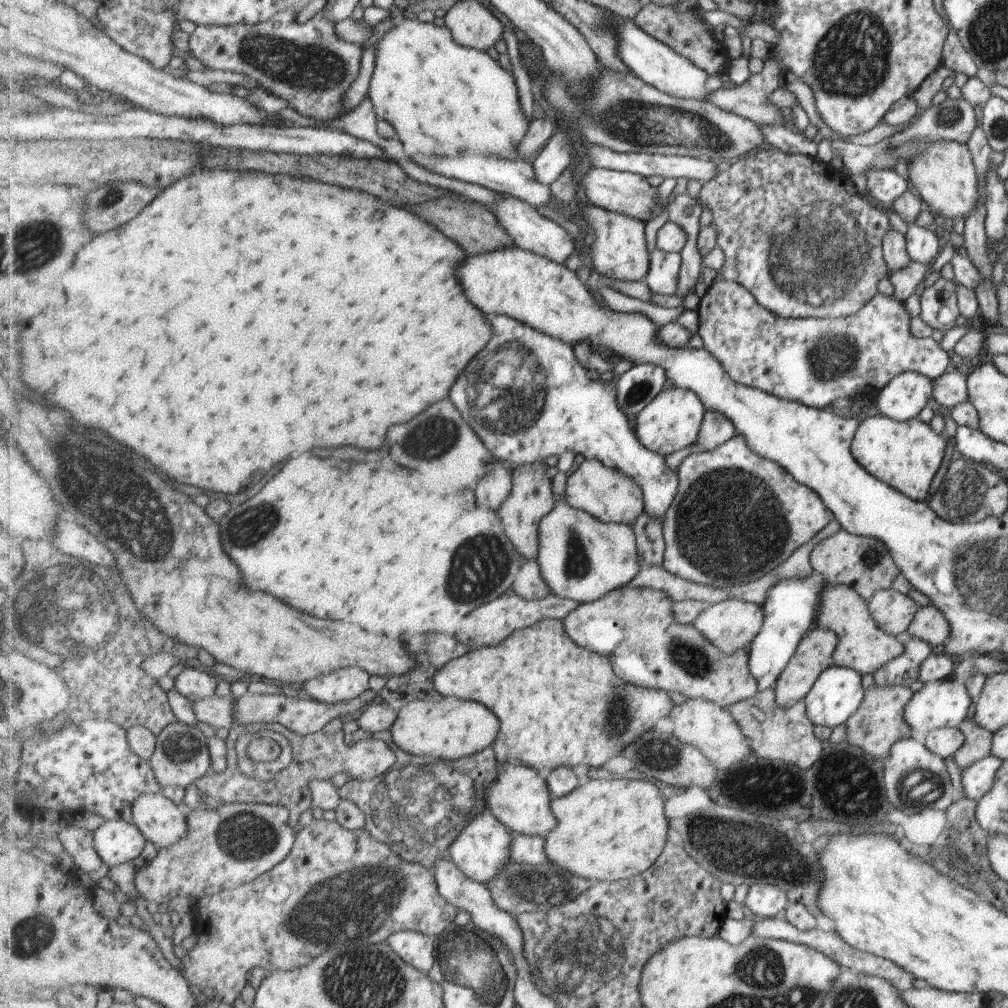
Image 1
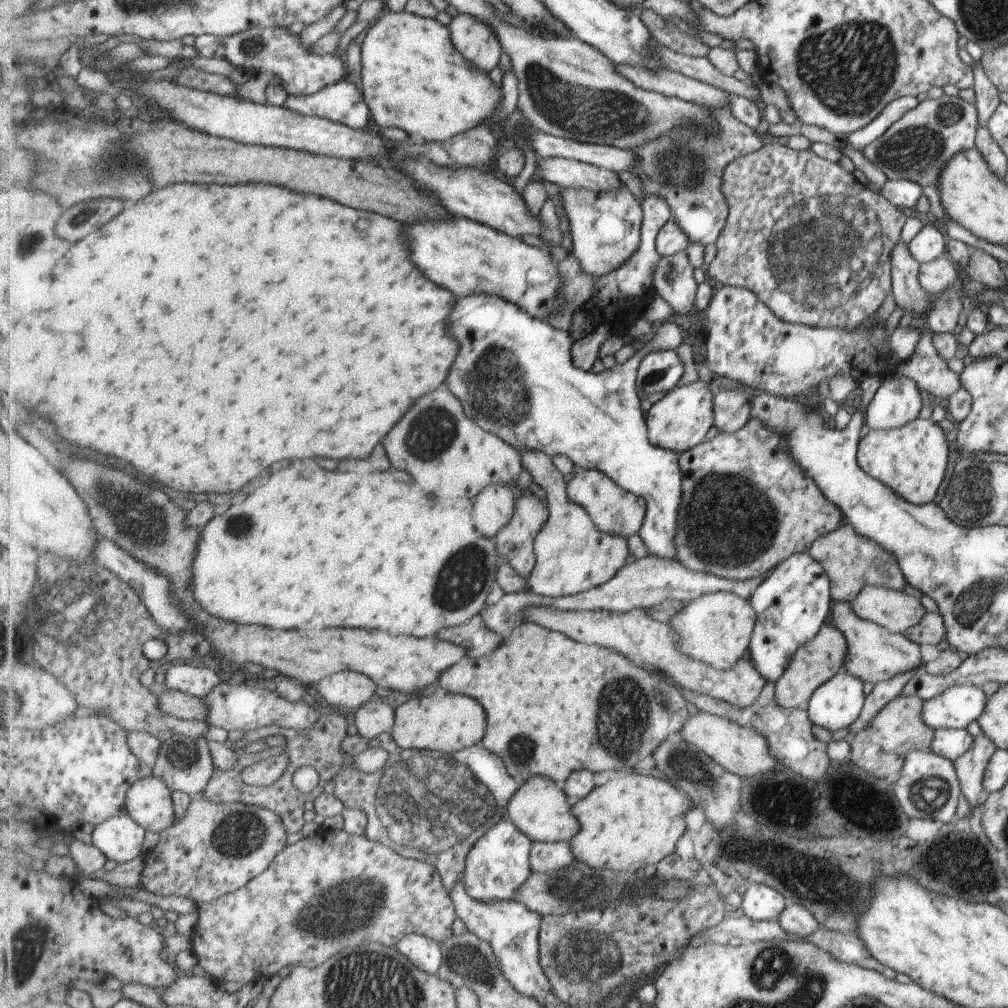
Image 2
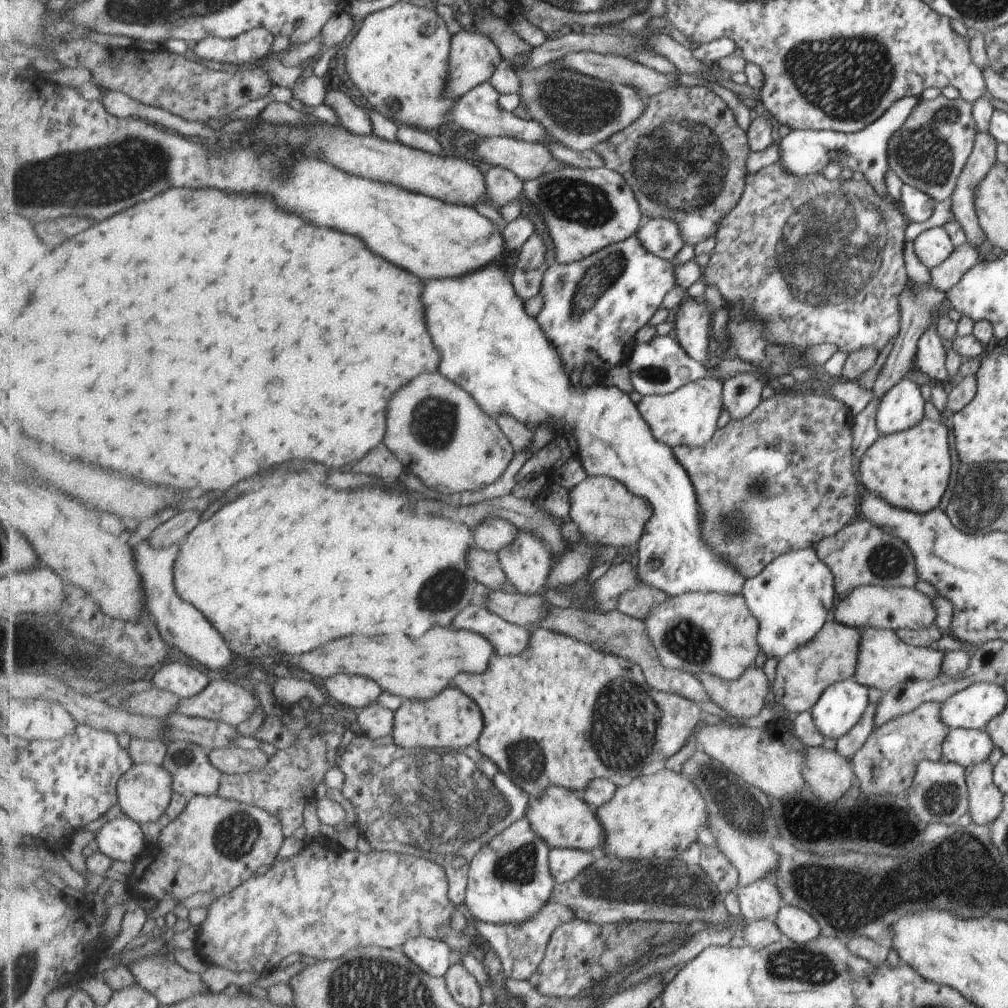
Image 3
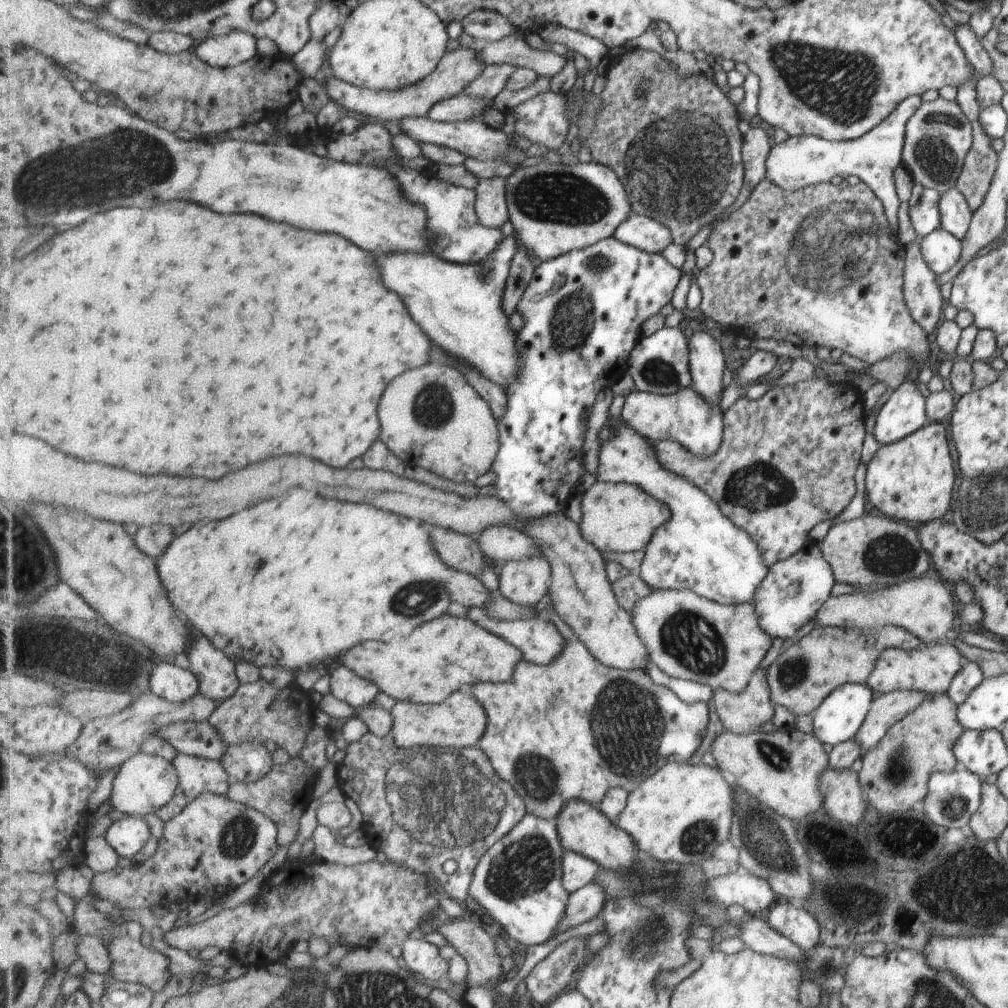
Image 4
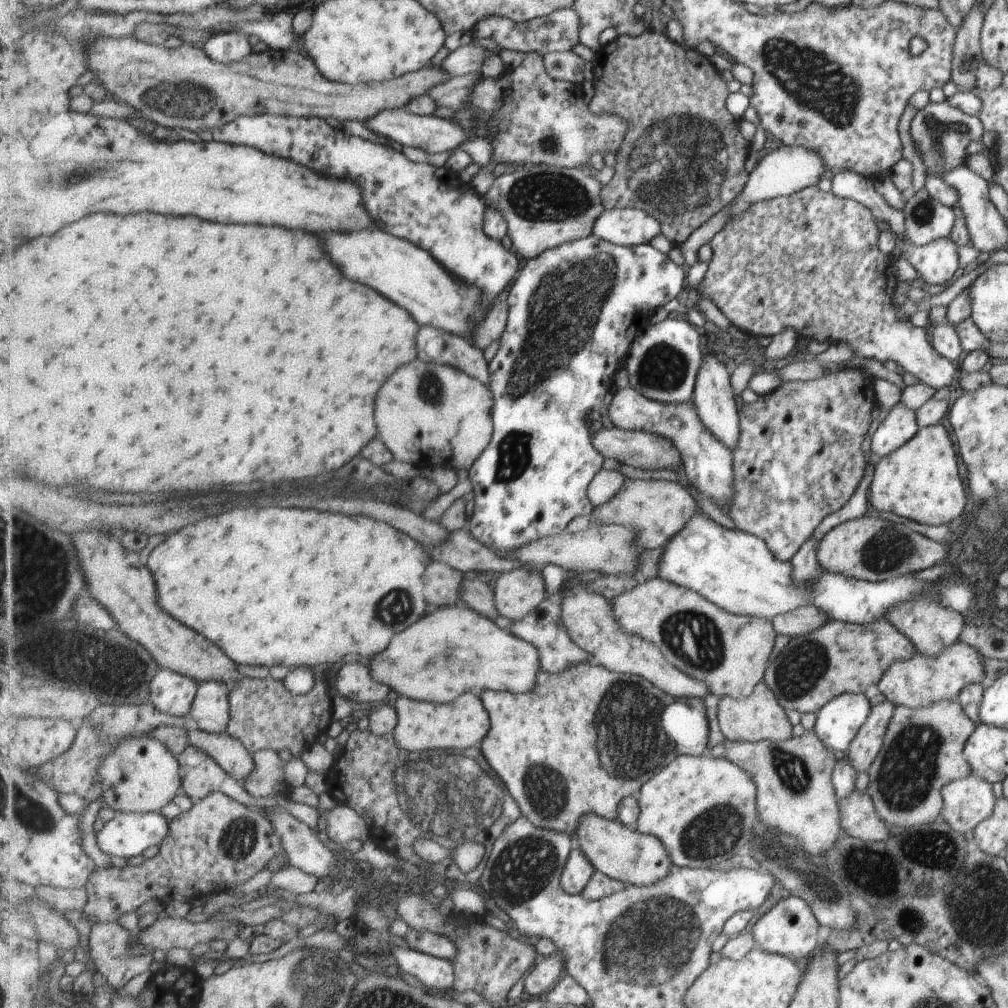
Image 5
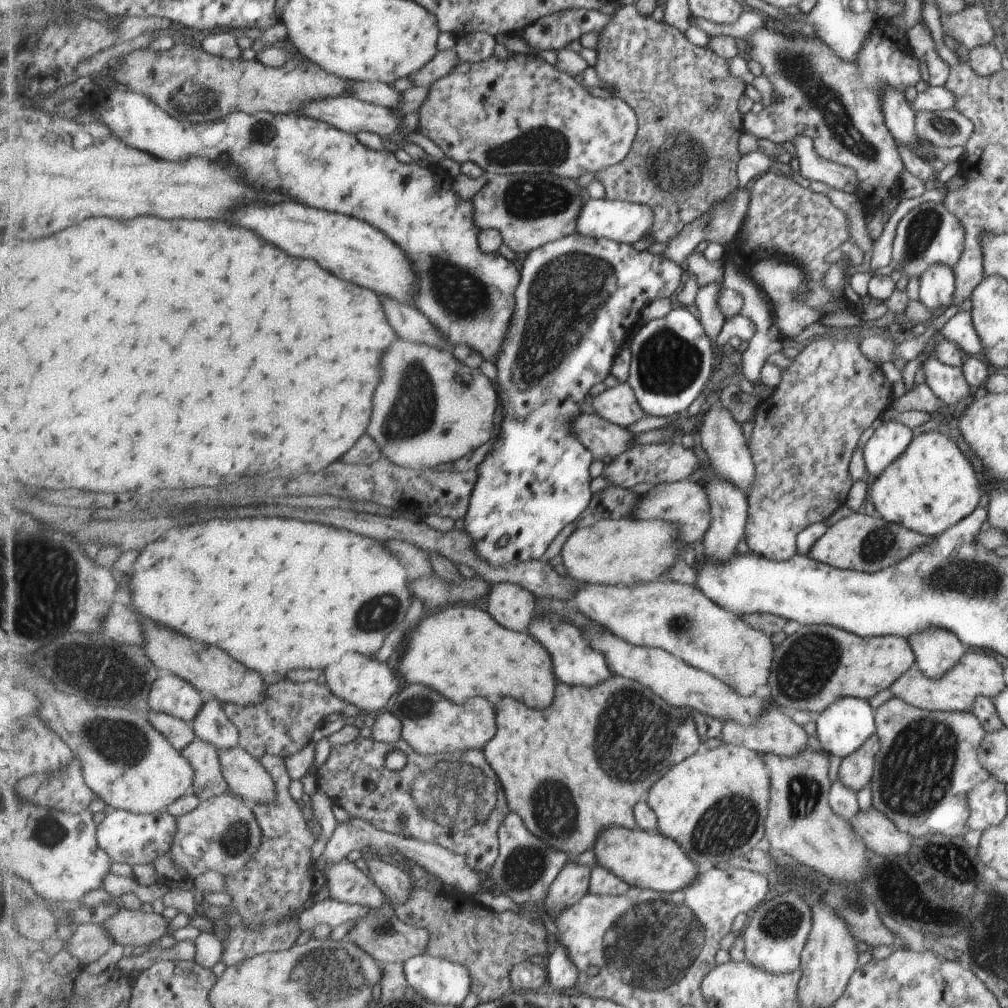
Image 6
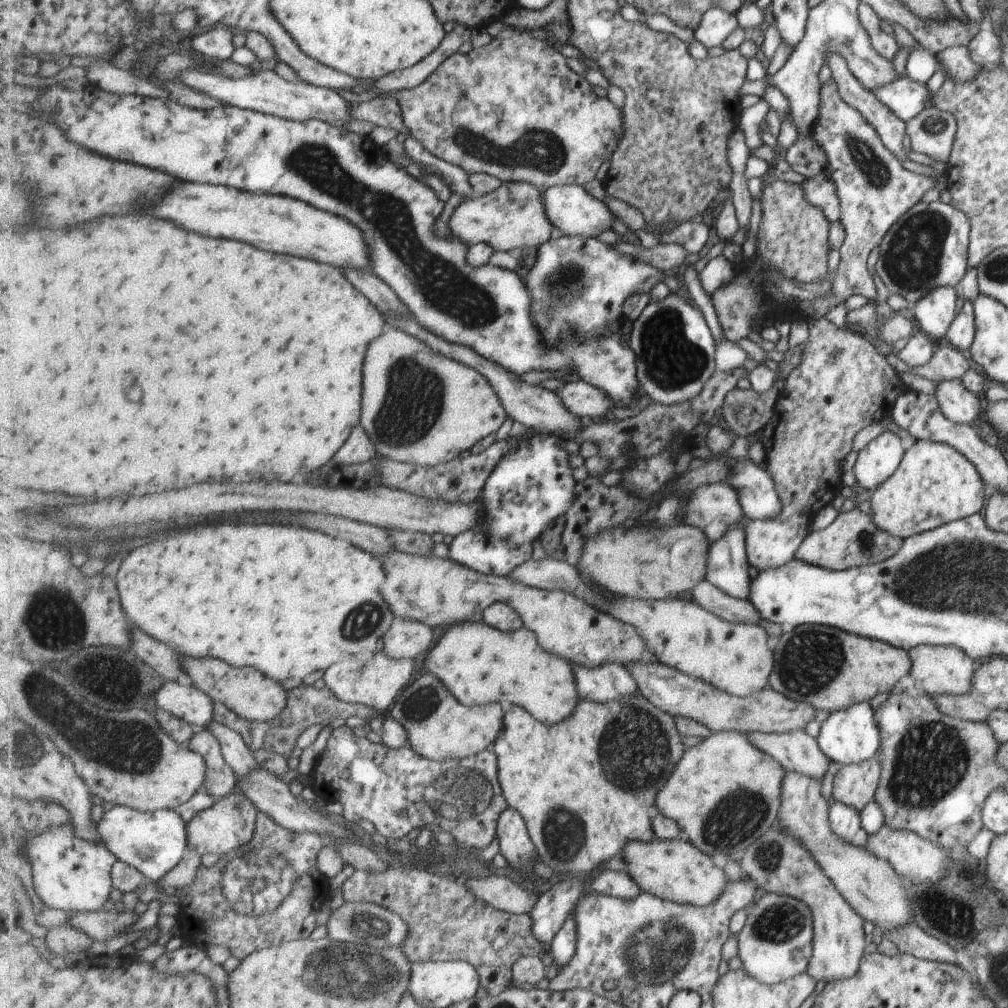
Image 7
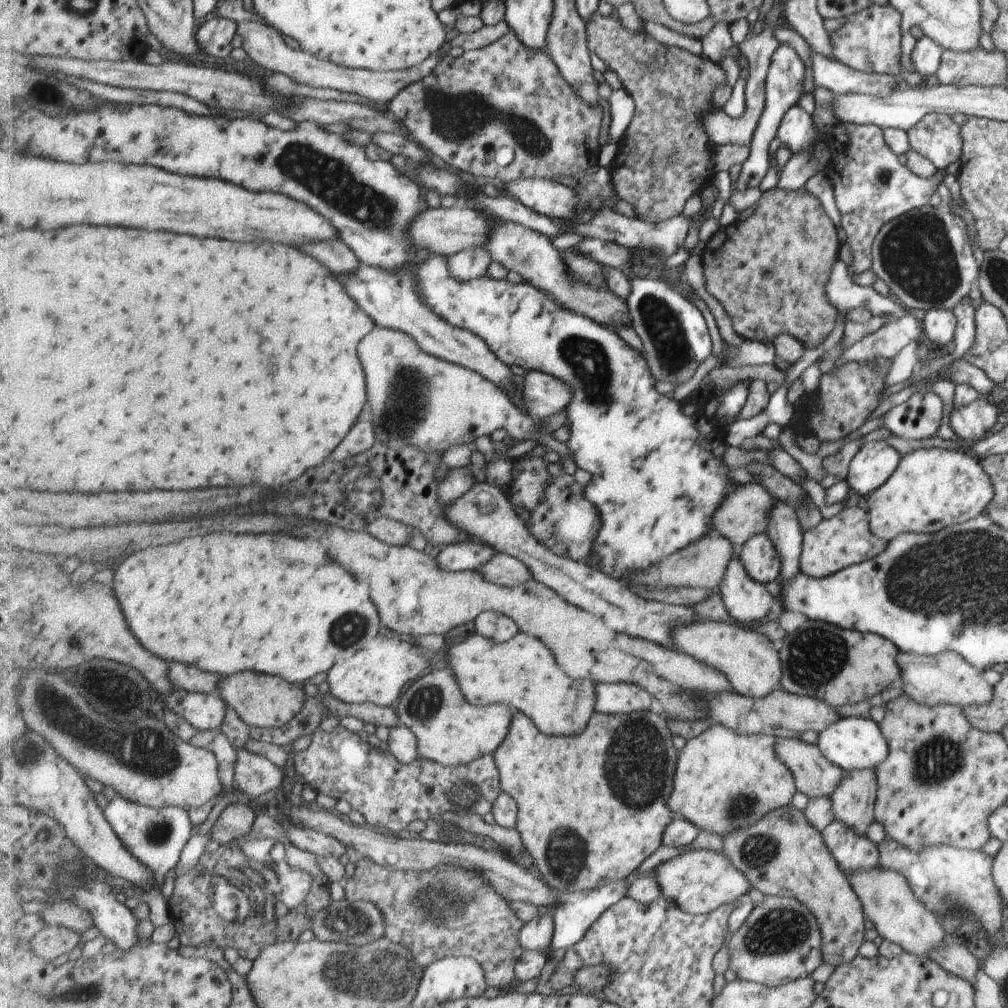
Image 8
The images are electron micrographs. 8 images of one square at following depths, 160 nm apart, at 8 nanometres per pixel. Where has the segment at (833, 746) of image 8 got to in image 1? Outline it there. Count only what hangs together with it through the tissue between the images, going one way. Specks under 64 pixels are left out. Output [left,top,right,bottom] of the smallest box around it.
[803,665,863,728]

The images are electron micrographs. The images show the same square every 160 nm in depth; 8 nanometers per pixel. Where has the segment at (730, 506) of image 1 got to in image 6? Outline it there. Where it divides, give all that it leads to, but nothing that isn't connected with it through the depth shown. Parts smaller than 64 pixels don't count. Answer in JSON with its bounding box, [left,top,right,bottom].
[572,336,891,562]

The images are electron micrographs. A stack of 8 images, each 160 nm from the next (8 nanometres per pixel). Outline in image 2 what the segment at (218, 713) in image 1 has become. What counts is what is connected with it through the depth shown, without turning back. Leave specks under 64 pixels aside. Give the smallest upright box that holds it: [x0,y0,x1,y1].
[159,690,209,721]

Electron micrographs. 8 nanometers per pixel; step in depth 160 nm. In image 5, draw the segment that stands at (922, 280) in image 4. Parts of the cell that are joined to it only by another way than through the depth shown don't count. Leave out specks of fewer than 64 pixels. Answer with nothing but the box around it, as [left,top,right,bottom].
[831,170,906,240]

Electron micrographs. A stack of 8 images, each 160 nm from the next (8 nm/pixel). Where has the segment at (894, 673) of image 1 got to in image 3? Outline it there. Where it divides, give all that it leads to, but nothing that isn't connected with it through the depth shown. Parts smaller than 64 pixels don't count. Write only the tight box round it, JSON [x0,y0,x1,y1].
[835,700,879,759]

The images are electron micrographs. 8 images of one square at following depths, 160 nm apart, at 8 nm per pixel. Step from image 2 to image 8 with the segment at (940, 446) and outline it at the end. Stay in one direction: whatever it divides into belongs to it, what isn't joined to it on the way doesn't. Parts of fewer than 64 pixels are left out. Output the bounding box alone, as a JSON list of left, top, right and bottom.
[865,448,991,541]

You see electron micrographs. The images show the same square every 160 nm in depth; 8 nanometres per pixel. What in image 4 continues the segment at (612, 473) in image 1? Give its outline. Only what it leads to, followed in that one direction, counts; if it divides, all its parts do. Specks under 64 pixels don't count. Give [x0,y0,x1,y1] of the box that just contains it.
[581,480,669,552]

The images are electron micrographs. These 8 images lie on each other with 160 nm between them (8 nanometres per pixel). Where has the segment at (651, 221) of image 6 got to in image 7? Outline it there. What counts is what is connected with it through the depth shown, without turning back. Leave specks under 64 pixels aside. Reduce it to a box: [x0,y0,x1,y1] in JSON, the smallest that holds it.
[544,185,620,238]

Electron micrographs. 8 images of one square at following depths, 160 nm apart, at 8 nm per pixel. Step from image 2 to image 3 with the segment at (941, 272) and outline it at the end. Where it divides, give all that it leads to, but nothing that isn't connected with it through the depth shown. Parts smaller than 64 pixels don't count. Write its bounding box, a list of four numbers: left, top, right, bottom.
[928,242,979,290]

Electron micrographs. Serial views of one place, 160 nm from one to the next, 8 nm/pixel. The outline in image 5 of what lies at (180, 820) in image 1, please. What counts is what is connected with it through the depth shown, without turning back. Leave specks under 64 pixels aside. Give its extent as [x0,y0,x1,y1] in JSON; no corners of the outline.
[100,736,184,813]

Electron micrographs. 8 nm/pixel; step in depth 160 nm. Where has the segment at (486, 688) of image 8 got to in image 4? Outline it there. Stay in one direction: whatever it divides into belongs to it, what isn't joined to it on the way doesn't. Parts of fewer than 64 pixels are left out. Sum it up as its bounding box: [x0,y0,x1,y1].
[335,615,525,704]

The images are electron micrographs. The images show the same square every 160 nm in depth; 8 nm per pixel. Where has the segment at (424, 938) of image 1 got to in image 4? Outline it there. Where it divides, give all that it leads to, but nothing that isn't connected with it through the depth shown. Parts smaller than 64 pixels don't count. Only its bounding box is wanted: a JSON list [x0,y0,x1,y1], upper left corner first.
[401,938,450,982]

